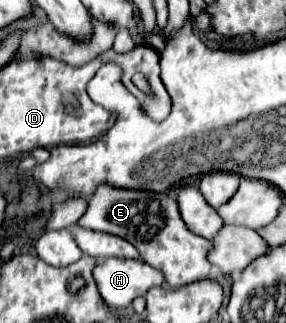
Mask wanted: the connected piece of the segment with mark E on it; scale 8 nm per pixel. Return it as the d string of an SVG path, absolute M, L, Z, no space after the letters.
M102 182L90 196L88 208L76 224L80 228L114 234L128 240L140 252L146 264L164 274L168 288L180 288L184 284L210 276L210 262L206 260L210 240L196 236L186 228L180 218L176 200L170 198L166 192L116 188Z

